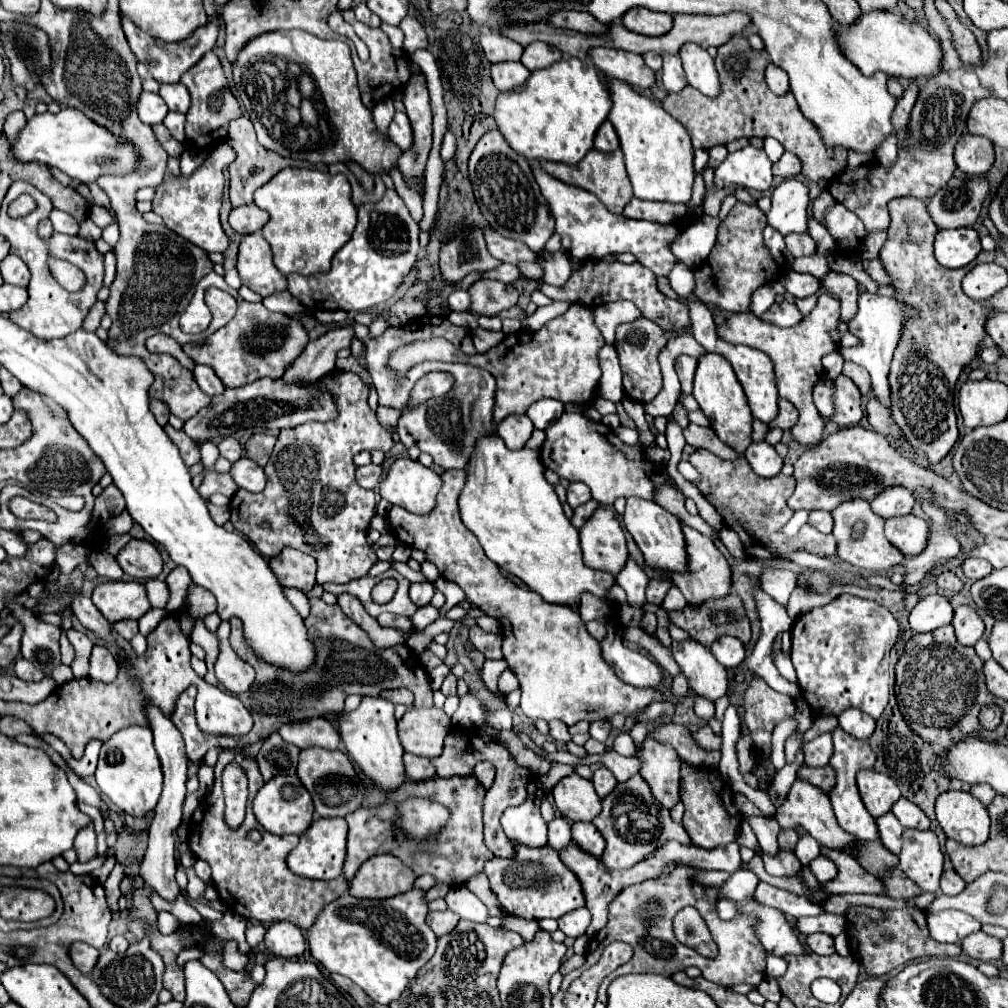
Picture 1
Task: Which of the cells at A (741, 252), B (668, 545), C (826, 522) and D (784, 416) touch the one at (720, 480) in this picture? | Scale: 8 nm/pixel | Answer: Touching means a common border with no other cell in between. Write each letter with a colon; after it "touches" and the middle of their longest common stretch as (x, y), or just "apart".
A: apart
B: apart
C: touches (818, 529)
D: apart

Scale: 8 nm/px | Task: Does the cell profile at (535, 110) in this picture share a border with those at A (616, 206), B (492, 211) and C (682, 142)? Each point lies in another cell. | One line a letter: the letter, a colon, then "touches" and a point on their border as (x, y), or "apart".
A: touches (565, 164)
B: touches (511, 148)
C: touches (608, 92)

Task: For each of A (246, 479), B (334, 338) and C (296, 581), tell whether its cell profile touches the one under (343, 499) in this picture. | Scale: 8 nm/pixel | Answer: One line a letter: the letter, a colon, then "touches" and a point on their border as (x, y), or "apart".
A: touches (262, 489)
B: touches (326, 375)
C: touches (305, 553)

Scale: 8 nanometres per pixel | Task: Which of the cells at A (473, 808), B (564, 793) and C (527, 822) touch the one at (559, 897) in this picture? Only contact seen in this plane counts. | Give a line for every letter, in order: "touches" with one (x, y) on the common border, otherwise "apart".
A: touches (485, 863)
B: apart
C: touches (528, 845)

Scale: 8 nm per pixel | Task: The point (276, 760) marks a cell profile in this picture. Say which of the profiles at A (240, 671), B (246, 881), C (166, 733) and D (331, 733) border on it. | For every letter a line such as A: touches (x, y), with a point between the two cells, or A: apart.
A: apart
B: touches (259, 769)
C: apart
D: touches (288, 741)

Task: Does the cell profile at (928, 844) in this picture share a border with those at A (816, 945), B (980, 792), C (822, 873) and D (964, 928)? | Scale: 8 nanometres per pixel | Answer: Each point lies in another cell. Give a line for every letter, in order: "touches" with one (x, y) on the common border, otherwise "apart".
A: apart
B: apart
C: apart
D: apart

